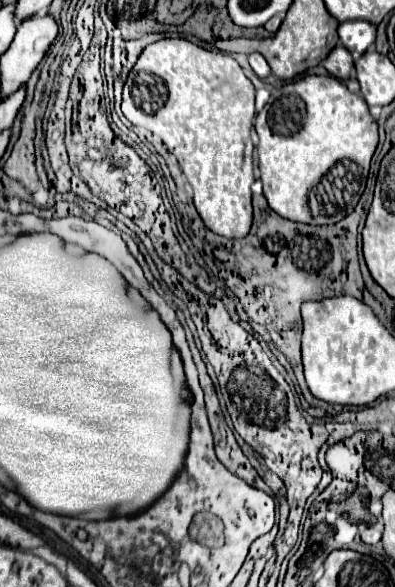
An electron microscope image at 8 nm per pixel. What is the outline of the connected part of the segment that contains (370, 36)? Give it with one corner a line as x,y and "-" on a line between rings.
348,21
338,27
340,43
354,55
362,55
376,39
376,25
368,21

